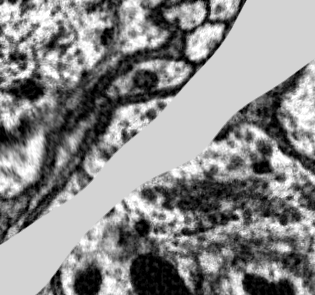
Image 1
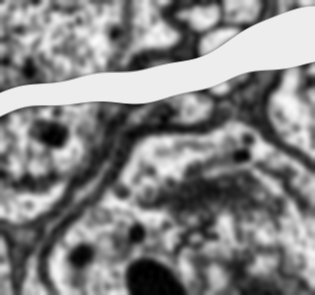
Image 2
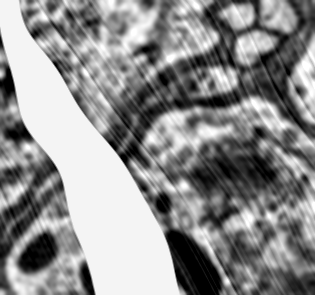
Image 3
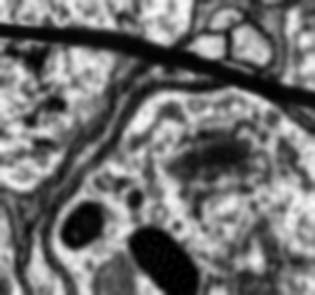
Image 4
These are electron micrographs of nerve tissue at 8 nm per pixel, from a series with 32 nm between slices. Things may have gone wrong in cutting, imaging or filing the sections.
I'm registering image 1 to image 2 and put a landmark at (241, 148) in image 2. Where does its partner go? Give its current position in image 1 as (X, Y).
(258, 159)

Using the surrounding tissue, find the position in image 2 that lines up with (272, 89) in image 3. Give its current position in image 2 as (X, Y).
(254, 116)

